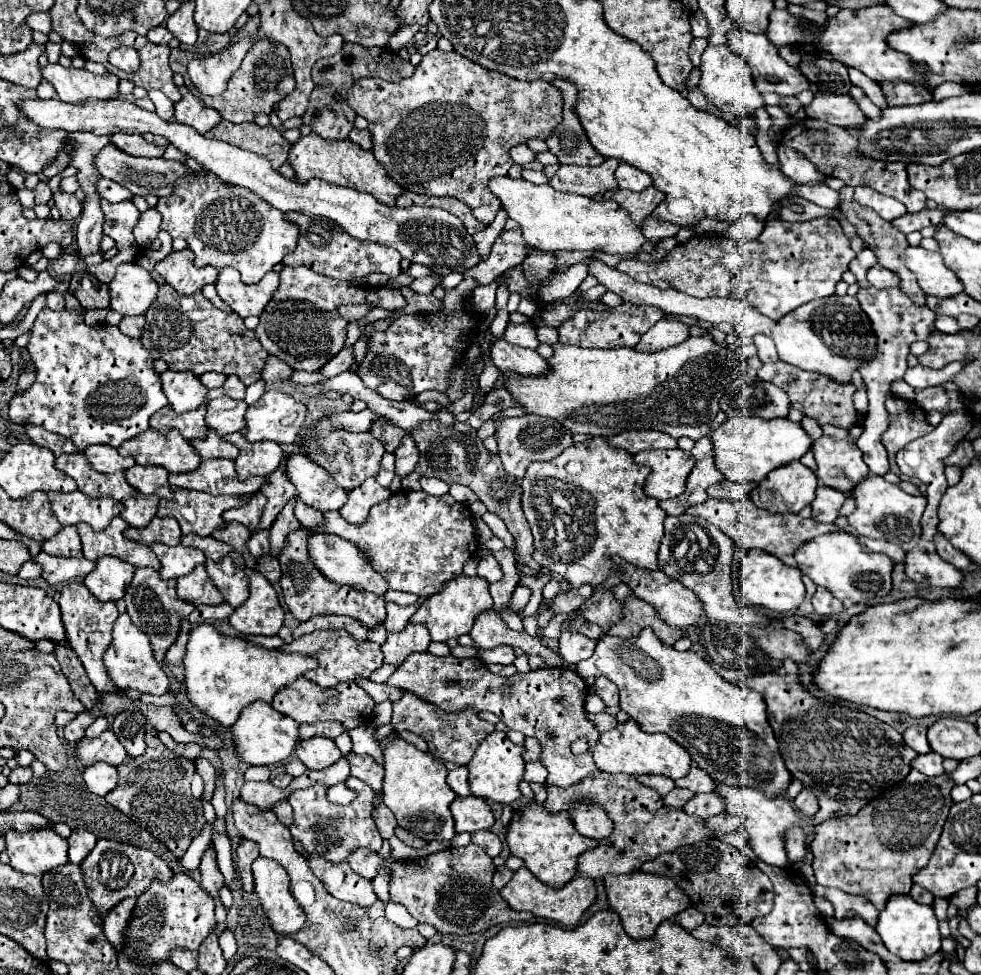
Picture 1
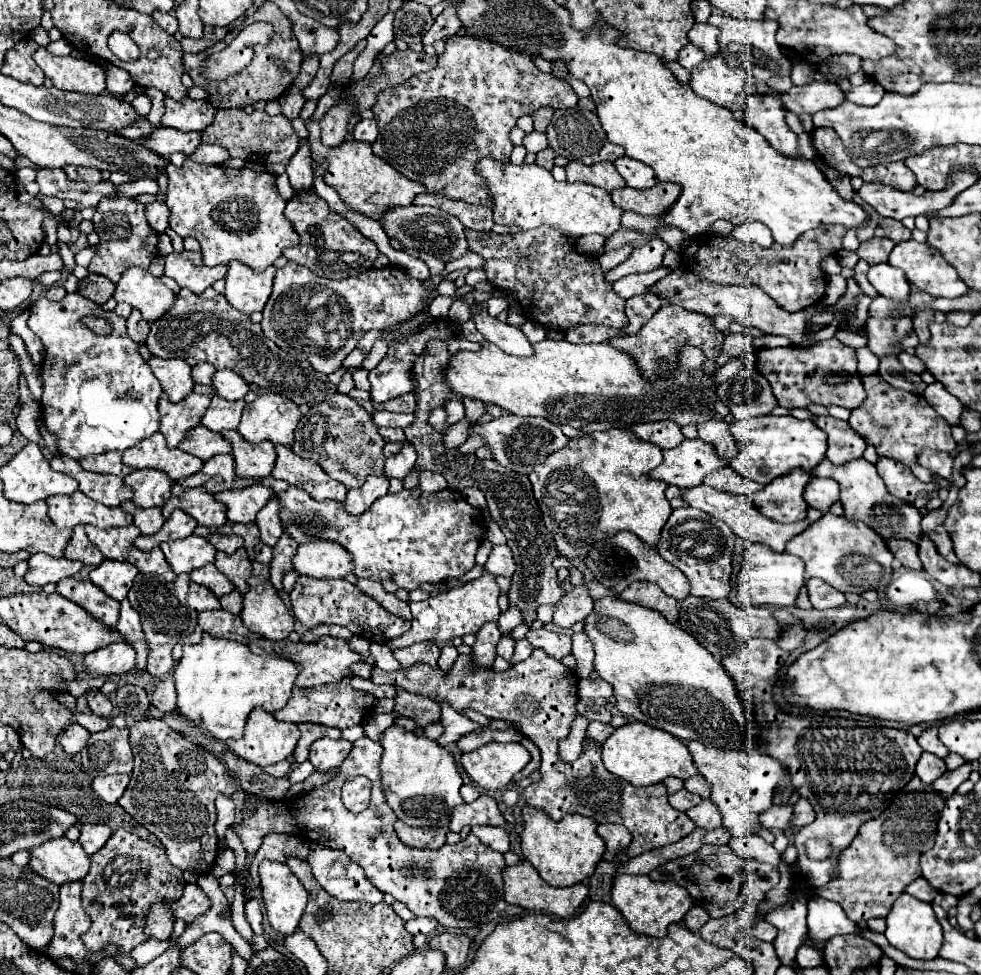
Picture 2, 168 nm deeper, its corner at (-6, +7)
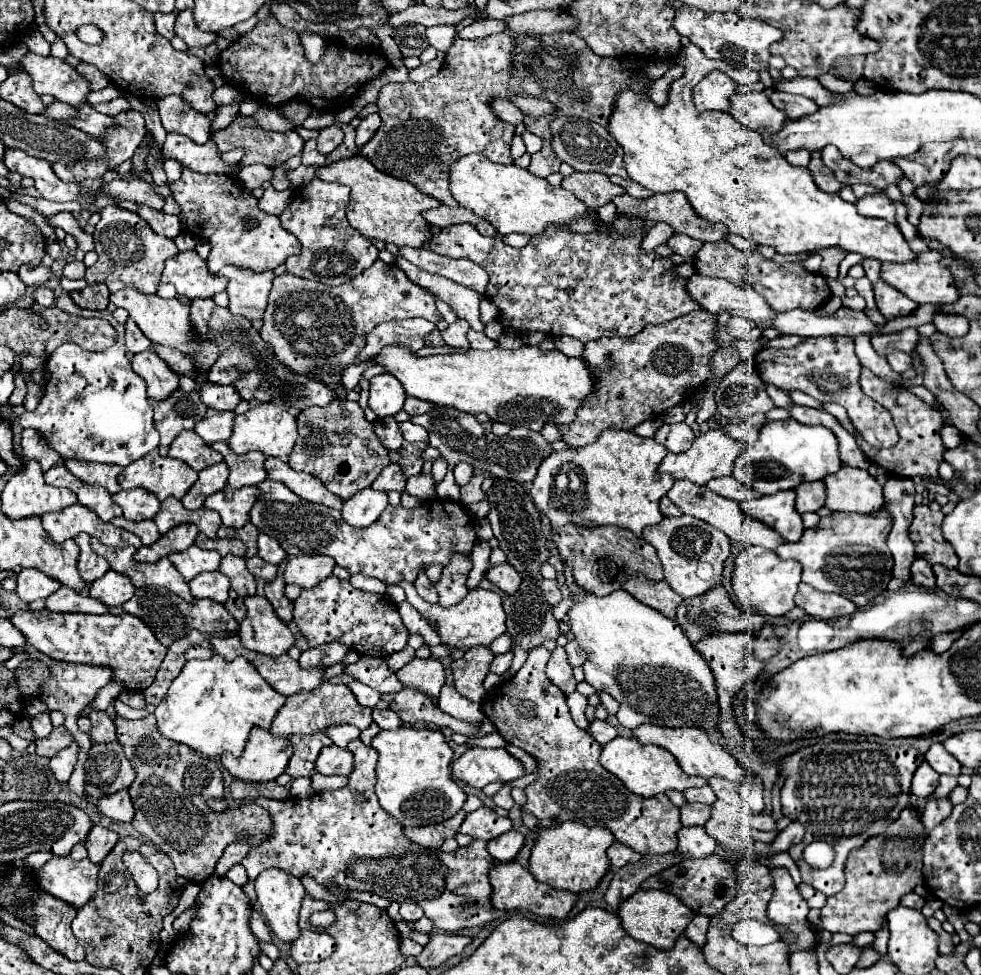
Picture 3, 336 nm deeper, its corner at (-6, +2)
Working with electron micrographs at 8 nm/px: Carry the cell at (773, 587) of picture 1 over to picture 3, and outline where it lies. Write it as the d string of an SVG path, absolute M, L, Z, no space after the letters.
M757 545L745 547L735 559L733 593L751 611L773 615L773 617L785 615L795 607L793 597L797 593L799 583L801 583L801 563L793 559L781 559L777 557L775 551L769 551L765 547L757 547Z

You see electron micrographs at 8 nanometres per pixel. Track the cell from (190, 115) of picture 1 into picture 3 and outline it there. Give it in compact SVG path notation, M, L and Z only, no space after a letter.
M169 95L157 101L159 117L167 133L181 133L195 143L205 143L211 137L211 121L207 115L191 109L181 97Z

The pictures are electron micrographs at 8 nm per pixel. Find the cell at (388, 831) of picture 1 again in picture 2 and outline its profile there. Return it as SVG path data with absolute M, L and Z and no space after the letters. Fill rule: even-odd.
M367 736L359 738L357 742L353 742L351 754L339 766L337 778L301 796L285 800L257 800L255 812L243 818L237 826L233 826L233 832L241 838L249 854L255 854L263 838L273 832L299 836L325 848L341 850L365 870L369 882L375 888L407 904L415 916L435 918L445 928L473 928L485 924L487 920L497 920L503 914L523 914L519 906L509 906L503 900L503 854L483 846L473 832L467 836L467 840L461 840L455 846L445 844L437 850L409 848L397 838L393 830L397 818L393 816L393 810L385 804L385 796L381 792L381 752L383 748L379 742L373 742ZM355 774L367 776L373 782L371 804L359 814L349 812L341 802L341 786L347 778Z

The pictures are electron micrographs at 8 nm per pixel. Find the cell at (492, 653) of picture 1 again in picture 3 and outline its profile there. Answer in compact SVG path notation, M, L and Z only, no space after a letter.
M507 651L507 653L503 653L503 655L497 655L497 657L493 659L493 663L491 663L491 673L503 675L503 673L509 669L511 661L513 661L513 651Z

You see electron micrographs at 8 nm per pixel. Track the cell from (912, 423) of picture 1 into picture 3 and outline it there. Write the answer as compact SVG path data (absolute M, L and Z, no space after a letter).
M865 367L861 369L859 383L861 383L861 389L867 397L881 403L891 413L895 427L899 431L899 443L889 447L889 449L859 445L863 449L863 453L867 455L867 459L881 465L883 469L887 469L889 473L893 473L897 477L909 477L909 479L913 479L913 477L934 477L937 484L949 487L948 482L937 478L939 463L943 461L943 453L945 453L945 445L941 441L941 427L943 427L941 413L937 413L933 407L929 407L925 401L917 399L915 395L907 393L907 389L903 389L899 383L881 381L877 375L869 373L869 369L865 369Z

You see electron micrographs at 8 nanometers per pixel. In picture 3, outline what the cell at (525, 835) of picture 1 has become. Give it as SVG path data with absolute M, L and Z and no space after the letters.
M561 823L549 829L539 827L529 857L529 871L537 881L547 883L553 889L565 889L571 893L595 889L609 869L605 851L613 841L613 833L605 827L585 827L579 823Z

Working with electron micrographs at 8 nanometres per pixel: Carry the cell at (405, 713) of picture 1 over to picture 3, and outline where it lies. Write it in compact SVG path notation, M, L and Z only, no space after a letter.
M401 689L395 695L383 695L383 699L389 701L391 709L401 717L403 723L423 721L439 727L449 727L453 732L463 735L476 734L481 728L481 724L468 724L441 711L429 697L413 689Z

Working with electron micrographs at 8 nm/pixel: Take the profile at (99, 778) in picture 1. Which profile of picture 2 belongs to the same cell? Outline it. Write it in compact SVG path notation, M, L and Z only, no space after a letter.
M97 776L91 784L97 798L107 804L117 804L129 784L129 776Z

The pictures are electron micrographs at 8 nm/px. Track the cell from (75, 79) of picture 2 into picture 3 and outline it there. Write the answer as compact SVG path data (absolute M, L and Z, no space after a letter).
M29 51L21 59L21 65L33 77L33 87L39 95L53 95L73 107L87 103L87 95L91 93L89 83L67 61L57 57L41 57Z

